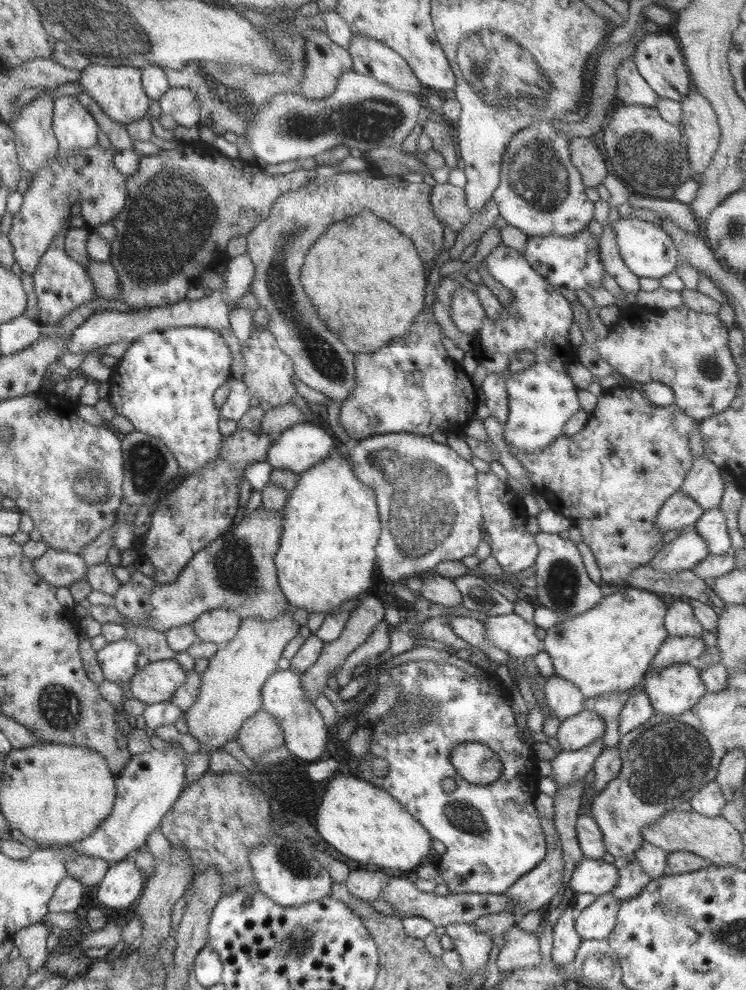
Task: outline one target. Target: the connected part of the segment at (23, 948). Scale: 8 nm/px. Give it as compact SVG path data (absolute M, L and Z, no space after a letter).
M38 923L22 928L12 938L12 942L19 950L19 956L28 961L31 974L45 967L49 957L46 939L50 933L44 923Z

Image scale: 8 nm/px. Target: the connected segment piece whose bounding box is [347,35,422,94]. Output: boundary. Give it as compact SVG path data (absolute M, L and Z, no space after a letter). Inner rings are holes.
M353 35L347 51L353 58L353 70L388 84L399 91L420 94L421 82L409 64L396 51L369 36Z

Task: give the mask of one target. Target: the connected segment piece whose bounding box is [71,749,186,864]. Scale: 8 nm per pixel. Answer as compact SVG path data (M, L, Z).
M152 749L133 756L117 778L117 794L112 814L89 839L72 844L72 849L78 855L100 858L112 864L129 858L141 847L145 848L150 832L160 828L165 814L184 790L185 768L185 755L176 755L174 750Z

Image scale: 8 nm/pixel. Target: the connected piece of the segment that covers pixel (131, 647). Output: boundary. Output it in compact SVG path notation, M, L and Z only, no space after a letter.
M127 638L107 643L95 654L104 678L117 685L128 684L141 668L151 663L140 646Z

